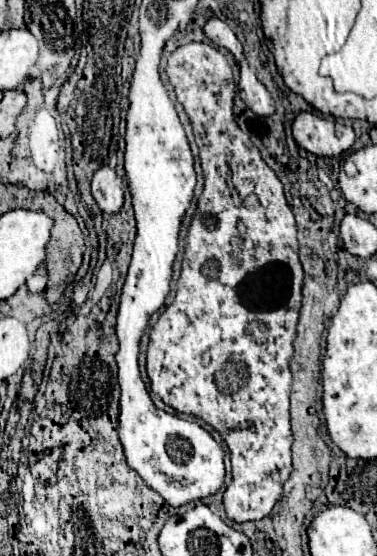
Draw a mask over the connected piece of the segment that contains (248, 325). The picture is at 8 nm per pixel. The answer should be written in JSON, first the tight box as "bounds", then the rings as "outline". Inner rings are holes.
{"bounds":[146,42,304,522],"outline":[[[190,42],[172,52],[166,74],[194,128],[204,170],[204,192],[198,200],[198,214],[194,214],[188,230],[188,246],[176,298],[150,332],[146,370],[152,390],[164,404],[172,406],[176,412],[202,418],[218,430],[228,444],[232,456],[232,484],[224,492],[224,508],[230,520],[246,522],[272,512],[292,472],[290,360],[304,276],[298,260],[296,222],[286,204],[282,182],[276,178],[274,170],[266,166],[258,148],[250,142],[250,136],[244,134],[234,120],[232,102],[236,96],[236,82],[226,56],[210,44]],[[242,212],[246,212],[244,226],[240,220]]]}

